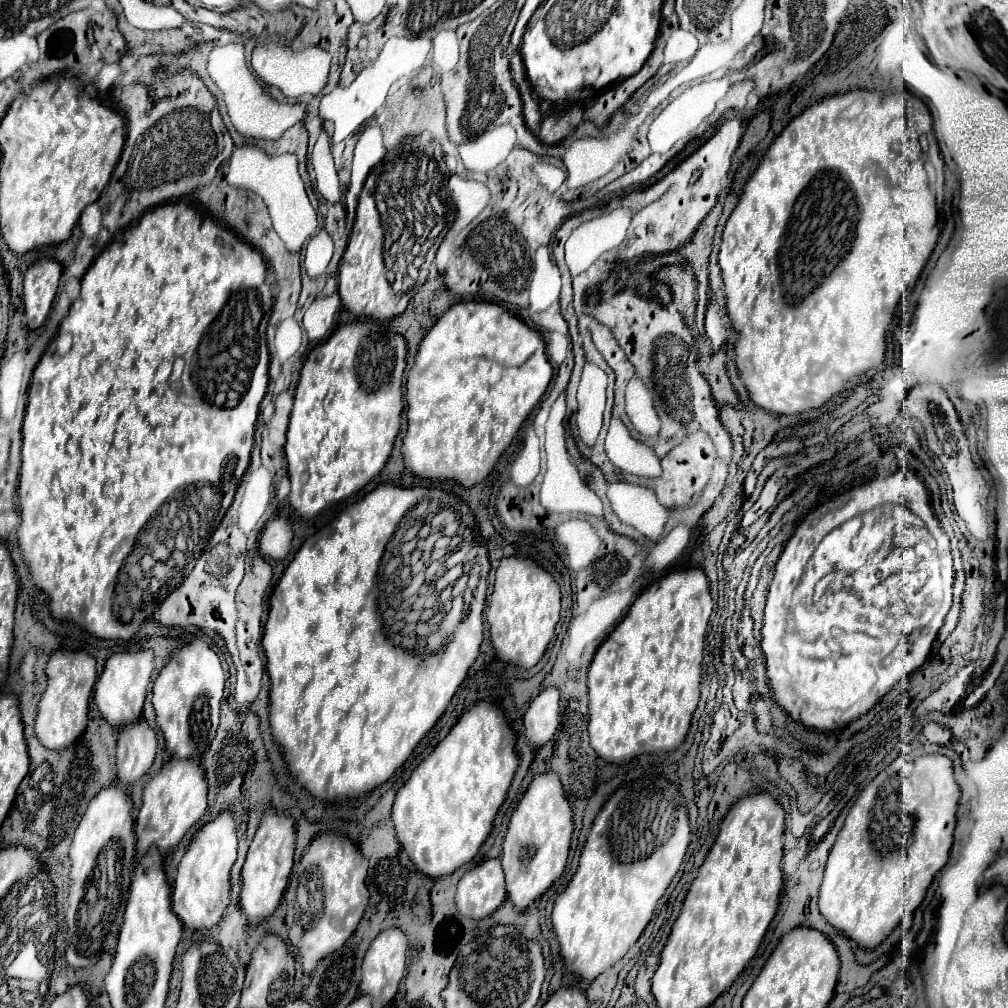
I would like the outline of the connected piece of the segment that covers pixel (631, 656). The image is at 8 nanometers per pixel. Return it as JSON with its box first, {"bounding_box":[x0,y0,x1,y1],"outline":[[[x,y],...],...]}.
{"bounding_box":[588,567,712,763],"outline":[[[700,567],[670,571],[640,591],[622,623],[618,623],[608,639],[598,647],[588,667],[588,735],[598,757],[608,763],[622,763],[642,753],[674,751],[684,741],[690,729],[692,713],[700,699],[700,663],[710,613],[712,597],[708,589],[708,577]]]}

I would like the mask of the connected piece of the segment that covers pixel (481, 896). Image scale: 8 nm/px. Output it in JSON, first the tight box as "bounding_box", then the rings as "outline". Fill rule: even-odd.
{"bounding_box":[456,859,506,919],"outline":[[[488,859],[466,871],[458,881],[456,907],[470,919],[492,915],[506,899],[504,873],[500,859]]]}

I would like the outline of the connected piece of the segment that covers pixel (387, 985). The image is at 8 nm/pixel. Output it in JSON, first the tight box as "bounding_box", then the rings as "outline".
{"bounding_box":[360,927,408,1007],"outline":[[[390,927],[386,931],[382,931],[370,945],[364,963],[362,963],[362,983],[360,983],[360,993],[366,993],[374,999],[376,1007],[384,1007],[388,1005],[396,991],[398,985],[404,977],[404,969],[406,969],[406,955],[408,955],[408,939],[404,935],[402,929],[398,927]]]}

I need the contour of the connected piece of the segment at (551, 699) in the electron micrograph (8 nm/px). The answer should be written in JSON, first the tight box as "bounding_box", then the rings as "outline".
{"bounding_box":[524,687,560,747],"outline":[[[546,687],[530,701],[530,707],[524,715],[524,733],[528,743],[542,747],[548,743],[558,729],[560,707],[558,707],[558,687]]]}

